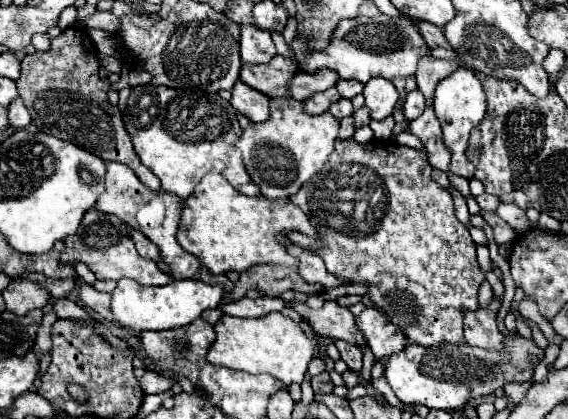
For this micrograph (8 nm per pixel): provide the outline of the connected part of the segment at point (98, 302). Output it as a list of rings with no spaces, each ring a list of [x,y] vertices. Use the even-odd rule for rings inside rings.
[[[85,282],[79,284],[77,294],[79,294],[79,298],[85,302],[87,308],[91,308],[91,310],[93,310],[95,314],[99,314],[103,320],[109,320],[109,322],[111,322],[111,314],[109,314],[111,296],[109,296],[109,294],[103,294],[103,292],[95,290],[91,284],[85,284]]]

